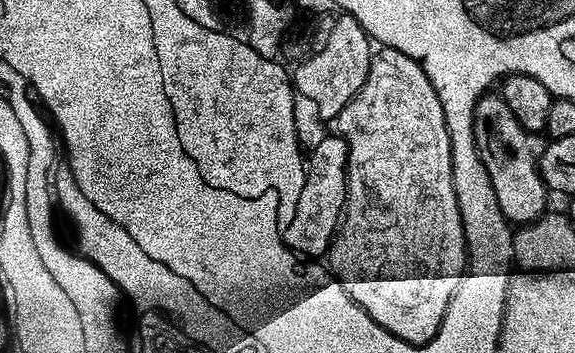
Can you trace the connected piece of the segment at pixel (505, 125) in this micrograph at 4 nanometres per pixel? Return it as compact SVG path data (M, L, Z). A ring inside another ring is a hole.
M496 92L486 93L479 99L479 103L475 103L473 134L479 159L483 167L487 167L491 187L495 187L499 211L503 211L506 219L520 227L546 212L547 188L538 169L538 158L529 146L530 134L526 133L519 119L511 115L511 107L507 107L507 103Z

